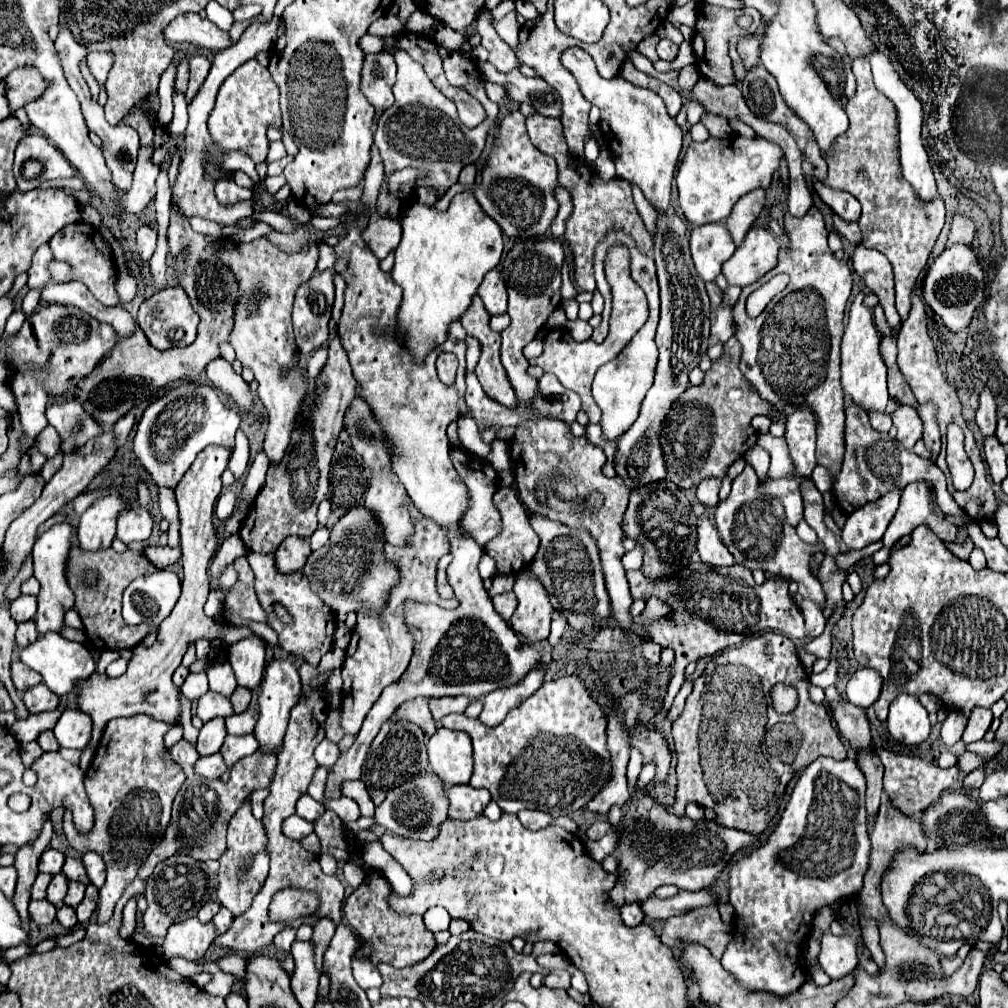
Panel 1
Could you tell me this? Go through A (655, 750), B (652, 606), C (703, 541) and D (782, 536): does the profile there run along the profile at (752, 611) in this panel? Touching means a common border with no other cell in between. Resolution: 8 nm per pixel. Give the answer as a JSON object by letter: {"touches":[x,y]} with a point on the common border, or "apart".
{"A":{"touches":[647,728]},"B":{"touches":[661,600]},"C":{"touches":[716,566]},"D":{"touches":[778,577]}}

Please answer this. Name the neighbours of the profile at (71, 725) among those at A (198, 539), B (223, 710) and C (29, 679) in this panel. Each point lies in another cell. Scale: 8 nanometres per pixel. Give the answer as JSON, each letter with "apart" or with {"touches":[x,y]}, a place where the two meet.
{"A":{"touches":[90,719]},"B":"apart","C":"apart"}

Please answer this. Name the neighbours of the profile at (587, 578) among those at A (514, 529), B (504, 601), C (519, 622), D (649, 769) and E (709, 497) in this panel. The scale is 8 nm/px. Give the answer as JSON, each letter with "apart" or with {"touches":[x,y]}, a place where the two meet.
{"A":{"touches":[538,537]},"B":"apart","C":{"touches":[544,587]},"D":"apart","E":"apart"}

